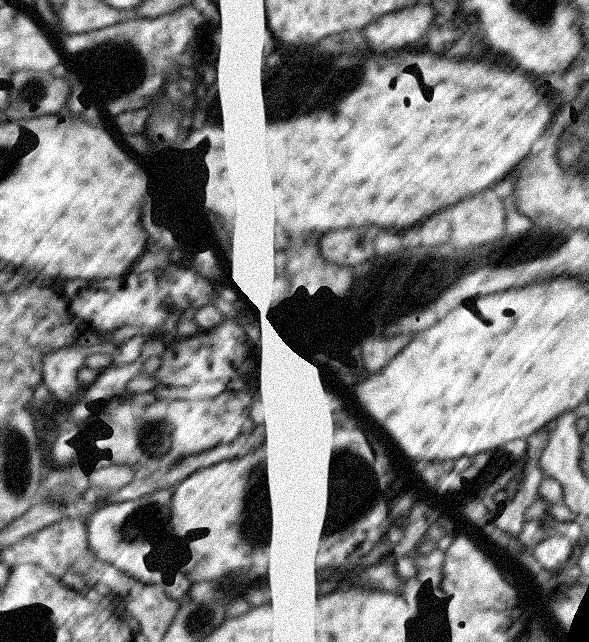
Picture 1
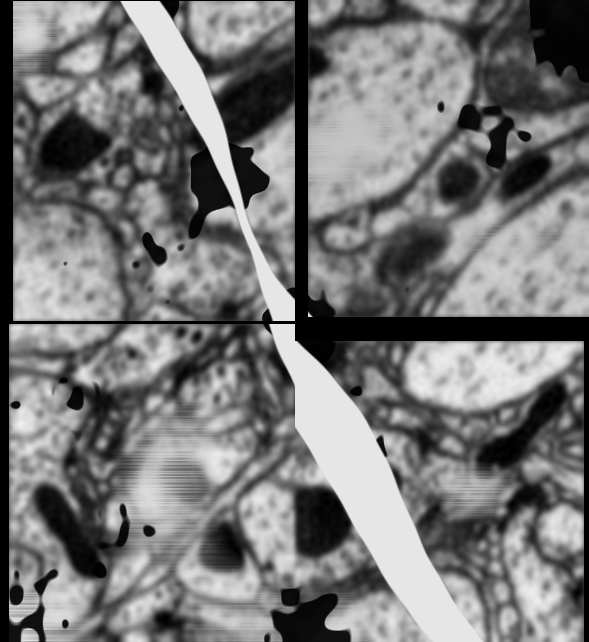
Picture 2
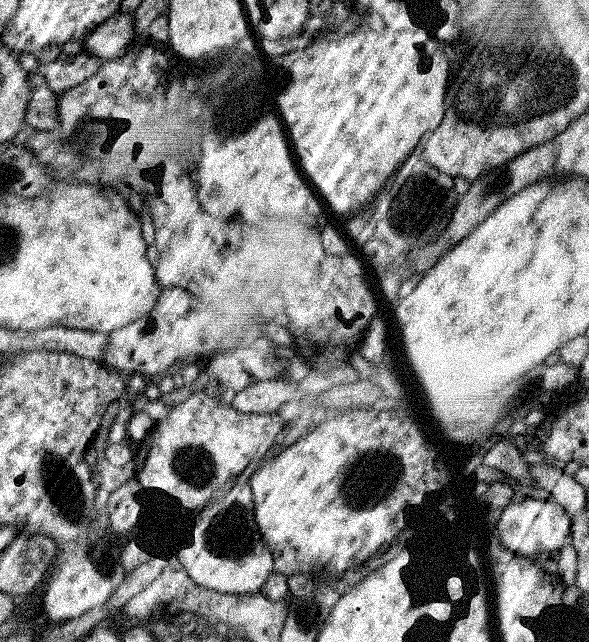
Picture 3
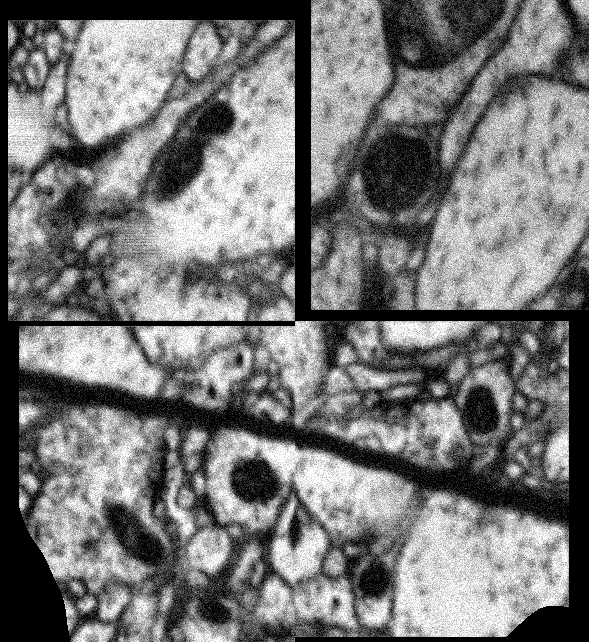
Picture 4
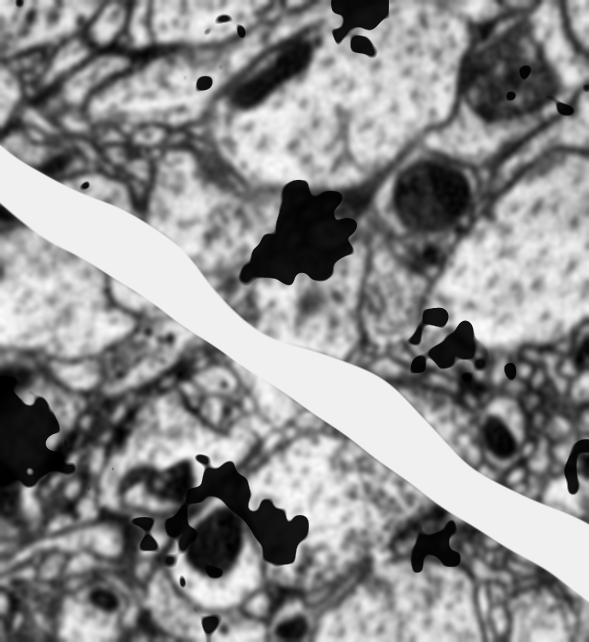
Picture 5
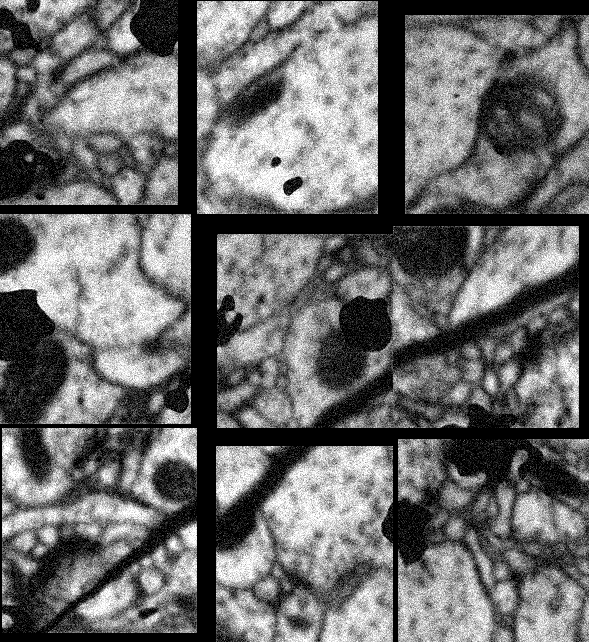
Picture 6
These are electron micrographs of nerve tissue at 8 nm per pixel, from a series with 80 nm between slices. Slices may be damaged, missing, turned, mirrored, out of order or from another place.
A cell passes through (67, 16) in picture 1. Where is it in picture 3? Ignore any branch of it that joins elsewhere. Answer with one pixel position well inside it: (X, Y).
(61, 76)

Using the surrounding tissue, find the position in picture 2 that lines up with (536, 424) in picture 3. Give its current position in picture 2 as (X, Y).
(563, 429)

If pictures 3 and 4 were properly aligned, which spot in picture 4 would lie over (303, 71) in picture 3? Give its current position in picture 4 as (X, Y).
(237, 103)

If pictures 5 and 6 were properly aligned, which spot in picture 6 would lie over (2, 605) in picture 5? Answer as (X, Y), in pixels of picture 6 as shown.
(16, 586)

